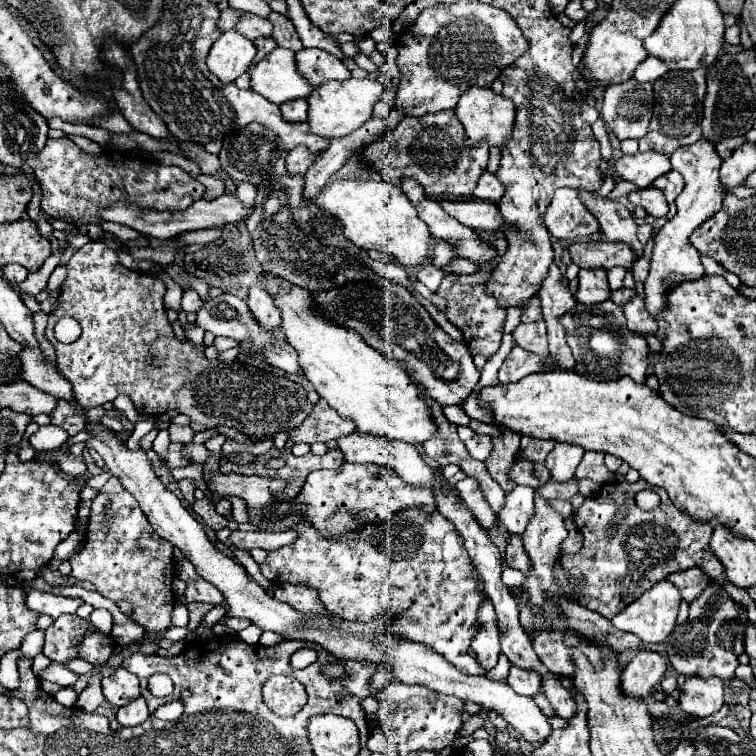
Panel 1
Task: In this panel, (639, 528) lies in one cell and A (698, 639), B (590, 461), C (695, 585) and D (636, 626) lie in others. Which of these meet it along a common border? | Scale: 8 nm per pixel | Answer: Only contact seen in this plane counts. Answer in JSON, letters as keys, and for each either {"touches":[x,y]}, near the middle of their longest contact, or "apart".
{"A":{"touches":[716,580]},"B":{"touches":[606,483]},"C":{"touches":[691,568]},"D":{"touches":[637,598]}}

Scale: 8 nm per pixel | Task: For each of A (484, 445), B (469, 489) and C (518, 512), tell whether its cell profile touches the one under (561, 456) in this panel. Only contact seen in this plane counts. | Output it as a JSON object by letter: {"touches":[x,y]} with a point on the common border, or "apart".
{"A":"apart","B":"apart","C":"apart"}

